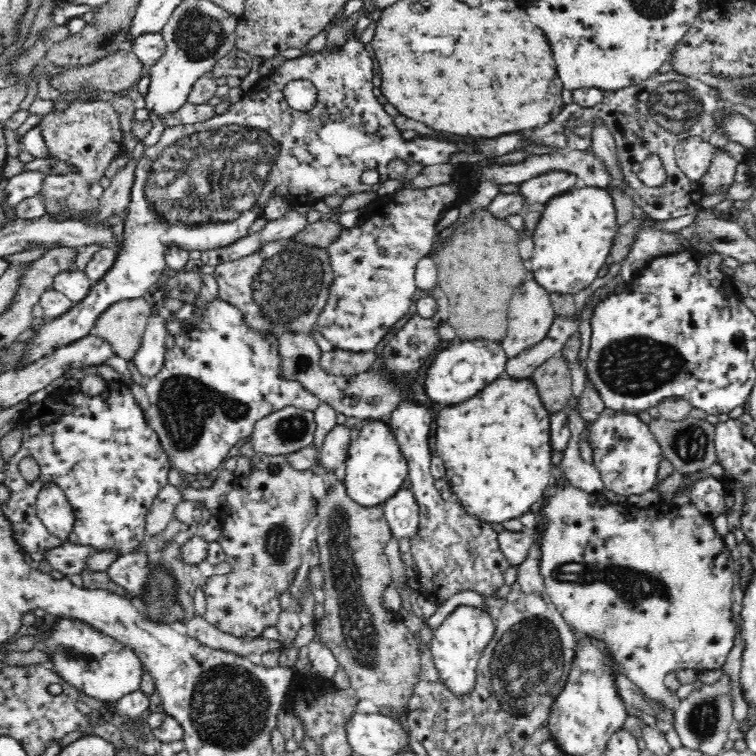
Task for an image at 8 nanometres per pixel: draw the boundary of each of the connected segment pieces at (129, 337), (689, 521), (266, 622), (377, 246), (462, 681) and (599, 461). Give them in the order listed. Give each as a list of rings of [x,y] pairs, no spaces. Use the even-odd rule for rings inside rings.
[[[150,297],[119,300],[100,314],[92,335],[114,345],[116,356],[131,359],[139,350],[152,316]]]
[[[560,485],[546,498],[546,503],[539,510],[541,519],[538,524],[537,545],[539,550],[538,570],[547,595],[552,599],[558,612],[573,628],[579,638],[589,637],[590,640],[602,644],[607,650],[612,664],[639,689],[646,703],[653,704],[660,713],[674,713],[679,704],[678,692],[666,687],[666,674],[691,668],[697,672],[720,669],[734,646],[737,623],[732,615],[734,608],[734,586],[736,586],[736,559],[732,557],[730,548],[726,546],[724,536],[720,536],[714,528],[714,517],[703,513],[696,504],[686,502],[682,506],[674,506],[666,510],[658,522],[644,522],[644,514],[640,510],[626,510],[626,504],[614,504],[604,499],[599,493],[589,493],[572,485]]]
[[[256,452],[251,462],[252,472],[247,476],[240,475],[235,477],[234,488],[228,493],[226,504],[220,507],[218,514],[214,517],[214,520],[222,529],[221,535],[217,541],[221,544],[225,556],[224,559],[230,564],[232,571],[222,578],[208,578],[202,581],[202,590],[206,600],[206,612],[203,617],[218,630],[240,638],[244,635],[248,635],[250,638],[260,638],[266,627],[276,626],[279,613],[281,612],[279,597],[284,590],[291,588],[291,582],[294,580],[294,576],[296,576],[298,566],[301,564],[302,553],[300,553],[300,536],[302,536],[304,528],[310,524],[311,516],[315,512],[315,500],[313,499],[311,483],[314,478],[313,469],[298,469],[289,462],[288,456],[282,454],[275,456],[274,454],[258,454],[258,452]],[[274,465],[279,466],[278,473],[272,473],[272,466]]]
[[[462,166],[455,170],[452,179],[447,182],[447,184],[438,184],[435,186],[430,186],[426,189],[408,189],[403,187],[398,189],[393,195],[380,198],[378,203],[380,207],[376,210],[376,214],[369,214],[368,220],[361,222],[355,227],[348,228],[344,230],[341,238],[336,240],[336,243],[330,244],[330,261],[332,261],[332,268],[334,269],[334,284],[330,288],[330,298],[328,300],[328,305],[324,308],[321,313],[320,319],[318,320],[318,328],[315,332],[320,332],[324,338],[326,338],[333,346],[334,349],[349,350],[354,352],[368,352],[374,350],[377,344],[382,340],[382,338],[387,334],[390,327],[392,327],[398,320],[403,318],[406,314],[409,314],[411,308],[414,307],[415,300],[417,298],[418,288],[414,282],[414,274],[416,269],[416,263],[423,257],[430,256],[432,250],[432,244],[434,236],[436,236],[435,226],[439,222],[443,211],[447,206],[452,208],[460,208],[462,204],[466,204],[470,198],[472,198],[475,193],[470,184],[470,173],[472,172],[473,166]]]
[[[459,605],[434,630],[431,651],[434,664],[440,673],[441,682],[454,697],[464,699],[469,696],[477,684],[478,664],[482,652],[494,638],[496,621],[492,615],[475,606]]]
[[[604,407],[592,422],[586,424],[586,438],[592,448],[593,465],[598,467],[602,481],[608,490],[626,497],[632,496],[632,494],[644,494],[647,490],[655,489],[659,462],[663,459],[663,452],[648,424],[643,423],[637,414],[631,415],[625,411],[614,411]]]

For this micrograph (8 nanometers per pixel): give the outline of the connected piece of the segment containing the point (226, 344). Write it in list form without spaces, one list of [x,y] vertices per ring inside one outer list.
[[[212,299],[210,303],[208,311],[205,313],[203,326],[196,328],[196,330],[187,331],[186,334],[182,333],[175,336],[174,346],[167,349],[165,352],[162,370],[160,370],[154,378],[150,378],[144,387],[150,404],[147,410],[149,424],[156,431],[159,442],[169,456],[169,461],[174,464],[174,468],[176,468],[180,474],[184,474],[188,478],[200,478],[203,473],[212,472],[212,470],[218,468],[218,466],[224,462],[226,456],[230,454],[230,448],[237,442],[240,442],[243,438],[250,436],[256,422],[262,420],[262,418],[268,416],[268,414],[272,414],[272,412],[276,412],[277,410],[284,408],[284,406],[290,405],[304,408],[304,410],[315,410],[318,403],[321,401],[317,396],[314,396],[314,394],[299,386],[297,382],[282,380],[279,377],[279,341],[275,336],[263,336],[258,334],[258,332],[251,331],[246,327],[246,324],[243,324],[242,315],[240,315],[238,309],[234,306],[230,307],[230,304],[227,304],[227,302]]]

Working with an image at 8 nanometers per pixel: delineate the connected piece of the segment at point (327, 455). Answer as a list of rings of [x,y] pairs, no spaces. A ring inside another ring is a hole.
[[[334,426],[320,446],[321,468],[326,474],[333,474],[339,479],[345,477],[345,463],[350,446],[351,427]]]

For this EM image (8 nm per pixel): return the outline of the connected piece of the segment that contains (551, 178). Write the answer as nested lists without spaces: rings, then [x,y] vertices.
[[[563,171],[545,173],[522,182],[518,186],[518,196],[523,199],[523,214],[530,212],[528,208],[542,209],[553,199],[566,195],[578,185],[579,182],[574,175]]]

